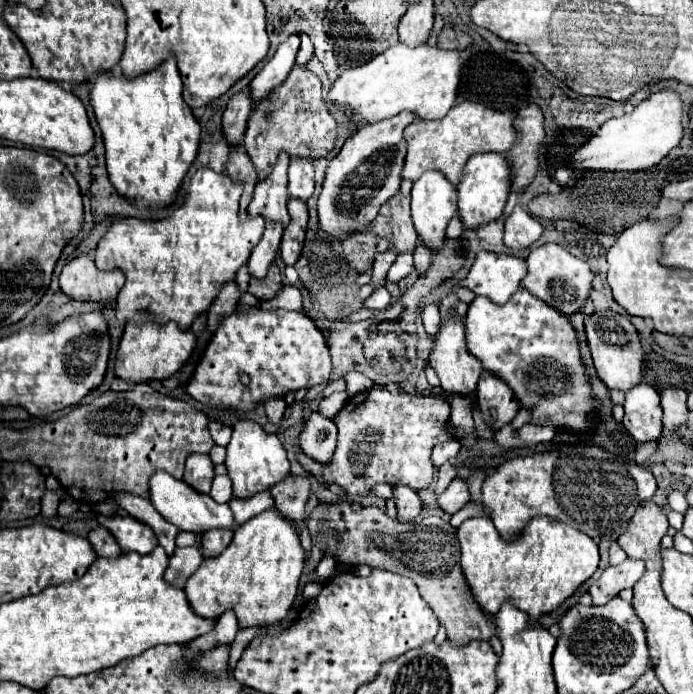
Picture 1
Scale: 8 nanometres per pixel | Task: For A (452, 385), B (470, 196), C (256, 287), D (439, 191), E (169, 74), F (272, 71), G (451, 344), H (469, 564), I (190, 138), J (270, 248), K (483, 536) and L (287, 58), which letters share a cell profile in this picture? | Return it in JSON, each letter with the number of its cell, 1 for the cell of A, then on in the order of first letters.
{"A":1,"B":2,"C":3,"D":4,"E":5,"F":6,"G":1,"H":7,"I":5,"J":8,"K":7,"L":6}

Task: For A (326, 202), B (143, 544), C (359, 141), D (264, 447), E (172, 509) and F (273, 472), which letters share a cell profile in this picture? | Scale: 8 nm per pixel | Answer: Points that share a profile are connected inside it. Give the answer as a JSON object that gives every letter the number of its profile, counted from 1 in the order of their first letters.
{"A":1,"B":2,"C":1,"D":3,"E":4,"F":3}

